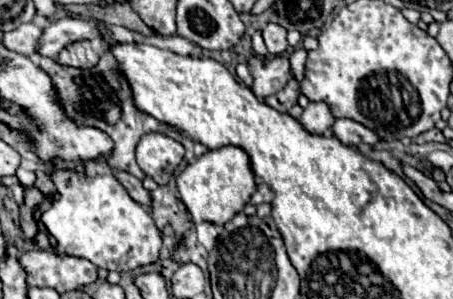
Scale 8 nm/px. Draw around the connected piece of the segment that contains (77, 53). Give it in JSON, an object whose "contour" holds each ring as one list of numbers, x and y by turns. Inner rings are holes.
{"contour":[[81,40,81,42,73,42,69,46,65,46,59,54,57,54,57,62,59,64,67,64,67,66,77,66,77,68,91,68,95,66,99,60,97,52,91,46,91,40]]}

